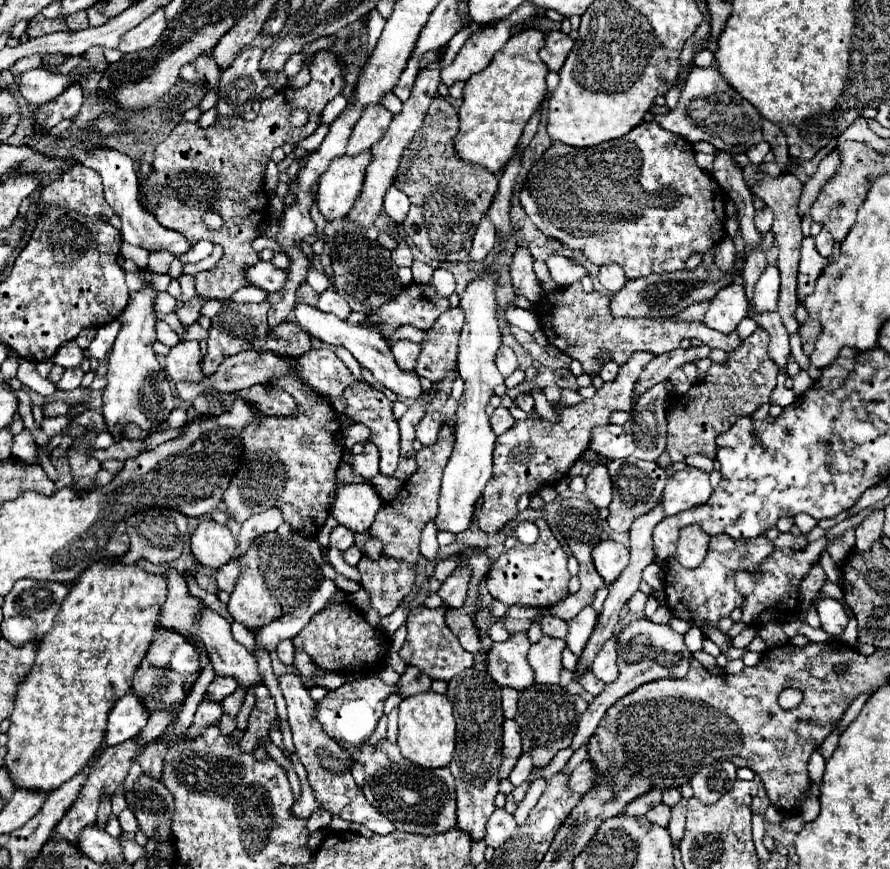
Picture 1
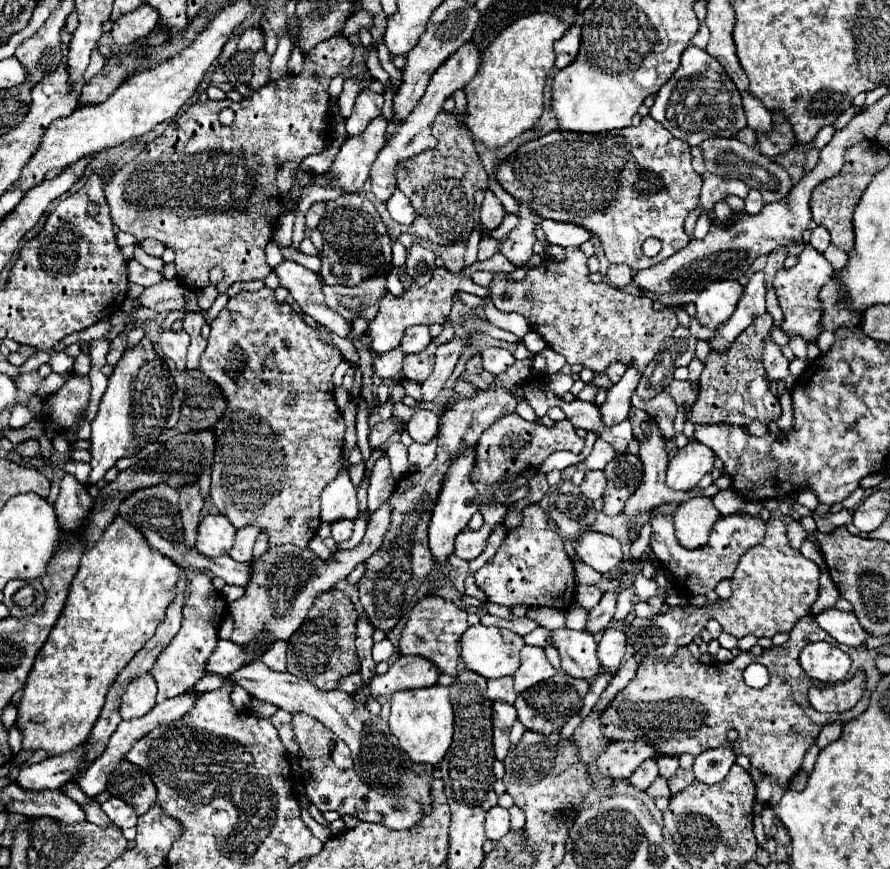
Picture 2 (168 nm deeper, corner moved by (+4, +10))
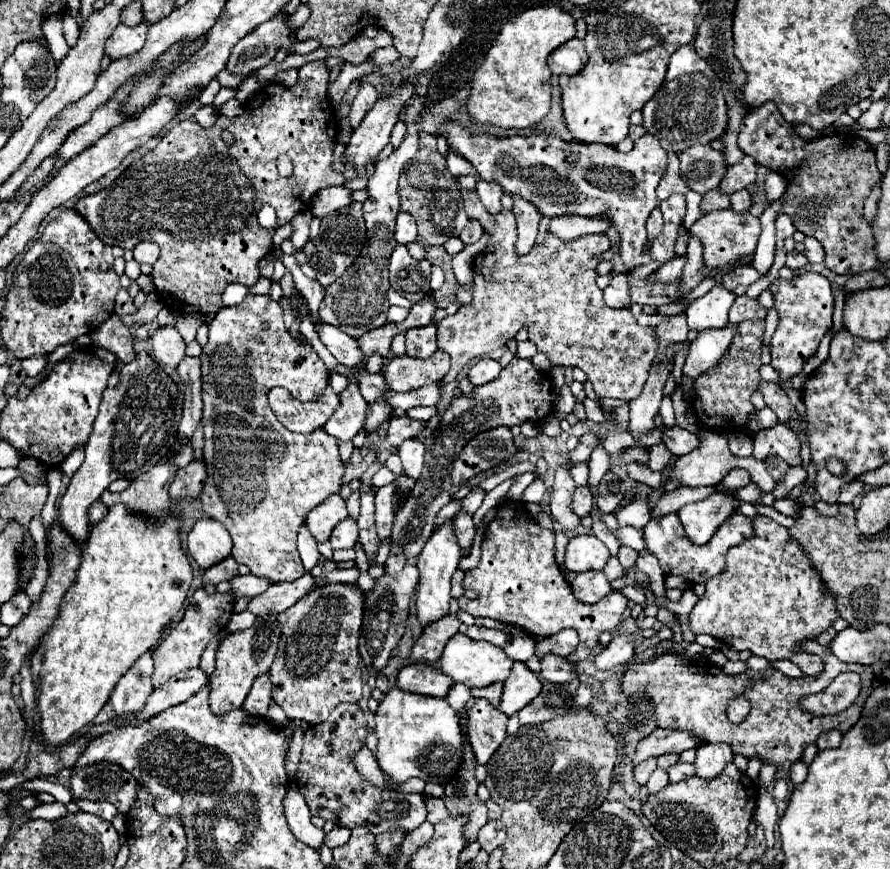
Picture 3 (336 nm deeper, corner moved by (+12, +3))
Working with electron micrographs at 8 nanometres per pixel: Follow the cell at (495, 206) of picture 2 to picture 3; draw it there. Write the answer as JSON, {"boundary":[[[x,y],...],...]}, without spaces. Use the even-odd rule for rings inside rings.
{"boundary":[[[480,179],[480,181],[476,183],[476,193],[478,193],[480,201],[484,203],[484,207],[488,209],[488,213],[500,213],[500,211],[502,211],[500,197],[504,195],[504,191],[500,189],[500,185],[488,183],[488,181]]]}

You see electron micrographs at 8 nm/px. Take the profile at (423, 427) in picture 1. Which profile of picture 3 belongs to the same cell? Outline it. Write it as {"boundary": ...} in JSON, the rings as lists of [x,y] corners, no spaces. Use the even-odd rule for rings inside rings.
{"boundary":[[[408,439],[400,445],[400,459],[402,459],[402,467],[404,473],[412,479],[418,481],[422,467],[424,467],[424,443],[418,439]]]}

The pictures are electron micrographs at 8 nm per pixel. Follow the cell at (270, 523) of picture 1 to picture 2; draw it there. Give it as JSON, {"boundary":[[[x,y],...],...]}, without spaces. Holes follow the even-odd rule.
{"boundary":[[[246,526],[246,528],[240,528],[236,532],[236,542],[230,550],[230,556],[238,562],[250,562],[252,558],[252,548],[254,548],[254,542],[256,542],[256,536],[260,534],[260,530],[256,530],[256,526]]]}

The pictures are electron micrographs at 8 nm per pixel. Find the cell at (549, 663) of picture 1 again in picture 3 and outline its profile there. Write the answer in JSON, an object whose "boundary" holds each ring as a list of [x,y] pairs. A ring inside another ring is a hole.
{"boundary":[[[516,661],[510,677],[504,681],[504,693],[500,699],[500,711],[506,715],[518,713],[524,705],[528,705],[542,689],[540,679],[532,673],[524,663]]]}

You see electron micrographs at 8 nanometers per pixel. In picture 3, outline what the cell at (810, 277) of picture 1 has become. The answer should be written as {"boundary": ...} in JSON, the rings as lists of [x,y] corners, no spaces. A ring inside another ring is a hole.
{"boundary":[[[804,273],[790,281],[774,281],[770,285],[774,295],[774,307],[778,309],[780,323],[770,341],[772,349],[772,367],[780,373],[778,385],[786,383],[794,375],[798,375],[804,363],[816,355],[820,339],[832,327],[832,313],[834,313],[834,295],[832,287],[826,277],[818,273]]]}

